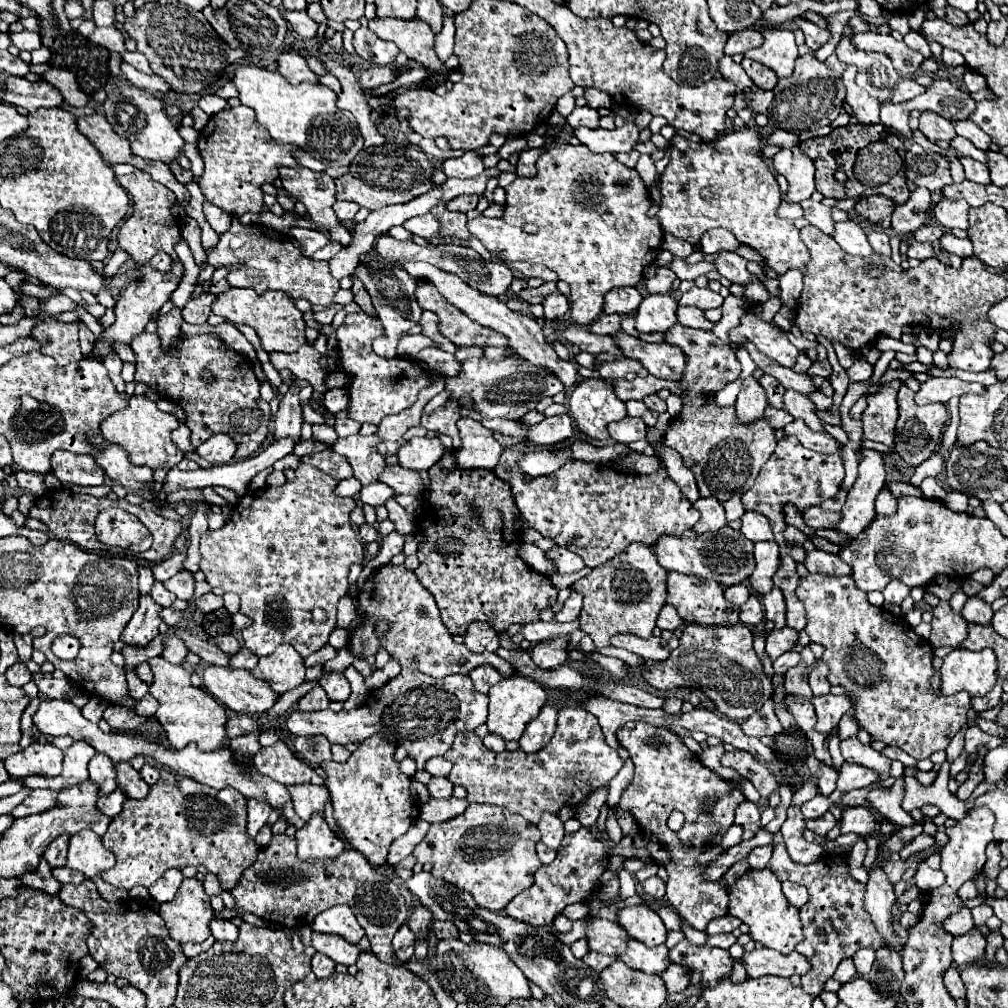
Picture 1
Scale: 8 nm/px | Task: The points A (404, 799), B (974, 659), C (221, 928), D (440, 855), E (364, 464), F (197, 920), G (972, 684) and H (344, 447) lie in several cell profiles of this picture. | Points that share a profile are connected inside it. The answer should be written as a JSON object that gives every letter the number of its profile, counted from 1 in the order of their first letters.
{"A":1,"B":2,"C":3,"D":4,"E":5,"F":6,"G":2,"H":5}

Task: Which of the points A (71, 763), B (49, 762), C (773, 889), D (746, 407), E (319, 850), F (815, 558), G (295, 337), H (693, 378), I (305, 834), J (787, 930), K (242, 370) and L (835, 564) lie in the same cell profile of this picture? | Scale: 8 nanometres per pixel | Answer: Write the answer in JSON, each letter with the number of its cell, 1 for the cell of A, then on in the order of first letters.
{"A":1,"B":2,"C":3,"D":4,"E":5,"F":6,"G":7,"H":8,"I":5,"J":3,"K":9,"L":6}

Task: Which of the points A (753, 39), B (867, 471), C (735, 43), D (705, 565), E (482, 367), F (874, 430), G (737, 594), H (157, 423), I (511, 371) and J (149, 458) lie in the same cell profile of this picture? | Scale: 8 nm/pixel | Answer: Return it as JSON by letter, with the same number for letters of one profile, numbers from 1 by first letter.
{"A":1,"B":2,"C":1,"D":3,"E":4,"F":5,"G":6,"H":7,"I":4,"J":7}

